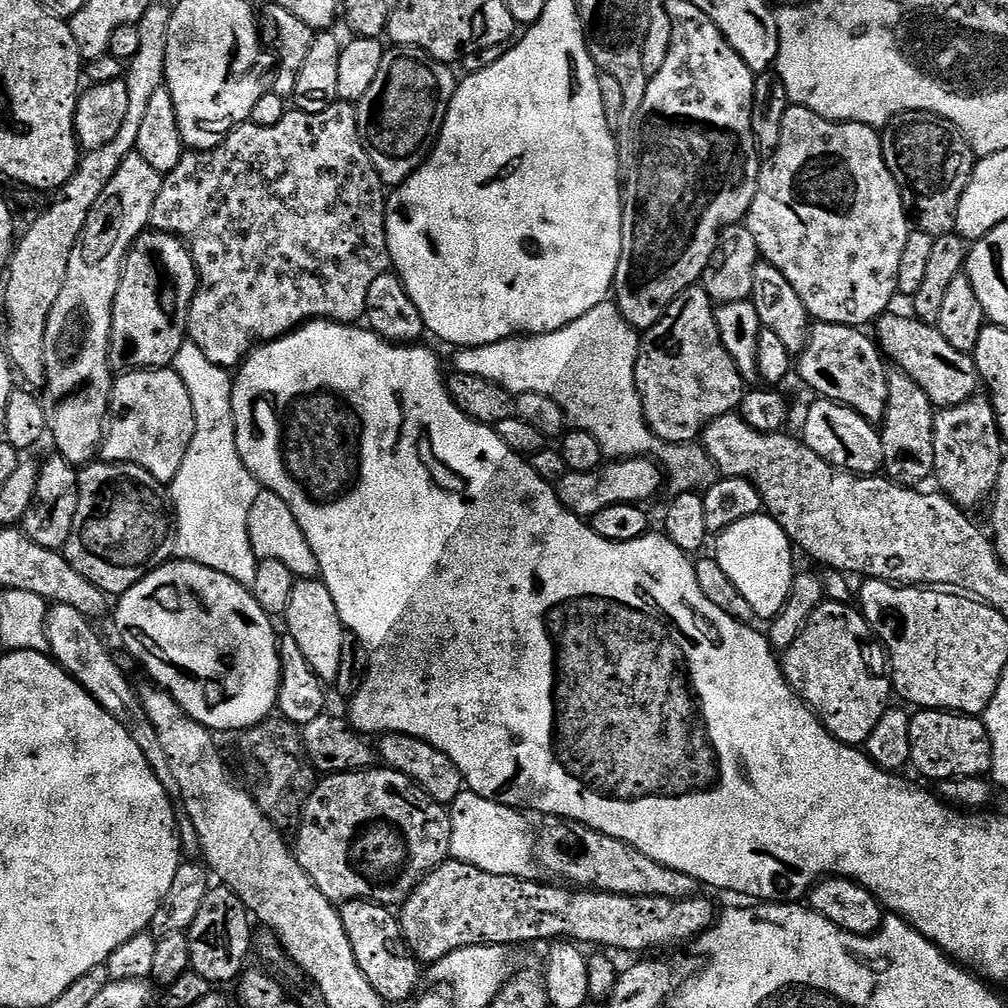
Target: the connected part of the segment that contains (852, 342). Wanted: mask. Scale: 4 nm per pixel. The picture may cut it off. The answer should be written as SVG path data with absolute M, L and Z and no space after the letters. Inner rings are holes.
M813 323L808 330L808 341L798 354L800 376L806 387L817 392L817 397L844 404L871 424L880 426L886 414L890 368L877 341L864 332L867 331L863 327Z

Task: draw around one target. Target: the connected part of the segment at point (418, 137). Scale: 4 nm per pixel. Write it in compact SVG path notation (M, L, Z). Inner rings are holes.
M389 47L385 51L382 67L378 69L378 75L374 77L370 90L366 90L364 97L355 105L358 138L374 170L380 176L380 181L386 186L399 186L403 180L412 176L422 163L419 152L423 153L429 147L430 141L444 125L444 119L458 83L458 76L448 68L451 67L445 61L436 60L421 48Z

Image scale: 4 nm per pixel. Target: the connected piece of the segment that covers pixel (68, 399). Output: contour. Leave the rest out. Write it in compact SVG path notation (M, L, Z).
M135 154L124 159L122 166L114 170L114 178L106 182L106 190L102 190L98 202L94 202L94 210L90 210L86 218L80 240L70 254L70 266L66 266L66 280L62 282L62 290L58 290L58 302L54 302L50 318L46 322L46 374L42 389L44 423L47 435L50 440L52 436L56 443L55 451L73 466L93 463L104 442L108 403L112 400L114 383L114 369L108 361L108 351L120 270L124 267L124 259L128 257L128 251L132 249L136 239L151 225L154 202L158 202L158 190L162 190L163 181L161 172L154 170L154 166L150 166L144 158Z

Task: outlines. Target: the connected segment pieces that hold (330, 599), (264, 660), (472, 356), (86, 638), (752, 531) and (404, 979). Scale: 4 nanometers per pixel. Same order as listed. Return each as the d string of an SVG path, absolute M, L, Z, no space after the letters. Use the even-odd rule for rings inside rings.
M319 578L297 579L294 590L290 590L290 606L284 611L283 623L288 623L287 635L298 642L298 650L306 657L306 662L325 682L334 682L338 678L338 666L342 666L342 646L346 639L346 629L334 606L334 594Z
M173 559L163 564L161 568L154 569L146 578L142 578L130 590L126 590L123 596L119 597L114 604L114 616L116 612L116 632L124 643L124 648L149 672L151 679L159 687L176 699L178 706L190 714L190 718L197 720L202 726L212 729L213 733L236 732L243 733L246 728L253 728L254 725L269 719L277 711L276 703L280 697L280 650L278 647L278 635L272 629L273 617L258 606L251 587L246 584L234 582L234 578L226 578L226 574L218 574L218 570L210 570L201 564L195 564L189 560Z
M605 302L594 306L590 314L582 314L582 318L550 334L521 336L494 342L490 346L461 348L455 353L457 356L454 368L462 374L478 374L478 378L486 378L513 394L521 392L546 394L546 398L554 398L554 402L562 406L565 417L571 423L573 420L576 423L573 425L579 431L588 432L595 438L605 457L617 461L653 456L658 461L659 467L666 473L667 487L669 484L673 493L699 489L709 479L707 476L713 475L714 472L712 460L704 453L703 447L696 442L665 444L664 441L656 439L656 435L652 433L644 417L640 395L636 389L636 359L640 353L641 339L641 333L632 328L630 322L626 322L626 318L622 318L618 305L615 302Z
M53 603L48 609L48 621L45 624L48 652L69 676L76 679L128 731L130 738L138 742L138 750L146 754L146 762L150 762L158 782L162 782L168 795L179 797L178 781L170 770L170 758L166 758L162 742L158 739L158 730L154 730L150 714L146 714L146 706L140 700L139 691L135 687L132 689L127 674L112 661L107 646L100 641L99 634L92 627L93 621L84 617L73 606Z
M761 514L742 518L742 522L734 522L734 526L715 537L716 552L714 559L722 566L722 571L734 586L738 586L738 594L750 602L750 610L758 621L770 622L786 606L786 598L792 589L792 552L794 545L787 534L774 522L771 516Z
M345 900L339 905L339 910L342 926L346 926L346 938L350 938L350 950L354 950L354 962L358 962L362 974L366 974L366 982L370 982L370 986L374 986L377 994L389 1005L400 1004L408 999L411 1001L412 991L420 984L420 976L422 980L422 964L408 949L399 915L391 907L376 904L373 900Z

